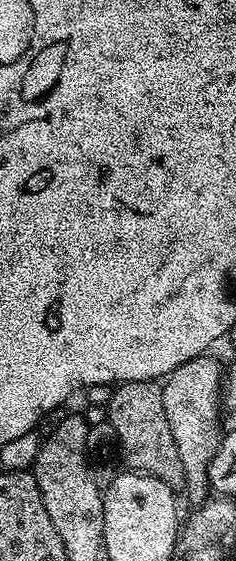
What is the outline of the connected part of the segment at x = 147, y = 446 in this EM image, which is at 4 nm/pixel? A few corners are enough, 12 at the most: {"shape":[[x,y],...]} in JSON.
{"shape":[[160,382],[120,384],[109,402],[128,470],[186,486]]}

